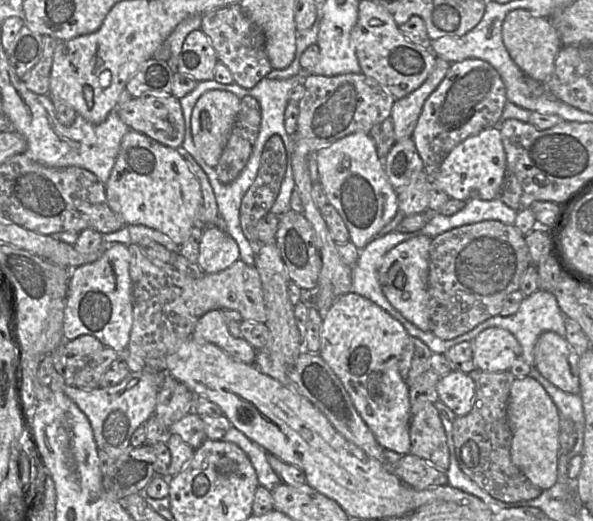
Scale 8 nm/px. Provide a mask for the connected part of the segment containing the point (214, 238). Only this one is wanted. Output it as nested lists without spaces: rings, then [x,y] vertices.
[[[212,225],[205,228],[196,261],[204,273],[223,271],[239,259],[239,246],[230,234]]]

